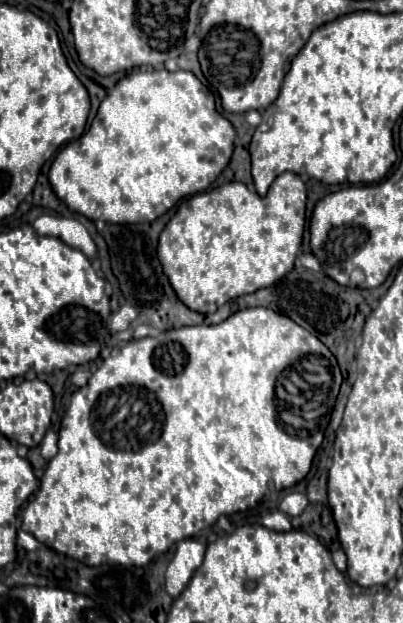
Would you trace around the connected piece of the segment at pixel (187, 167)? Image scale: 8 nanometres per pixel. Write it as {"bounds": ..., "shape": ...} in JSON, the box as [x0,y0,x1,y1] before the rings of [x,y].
{"bounds":[48,71,234,223],"shape":[[[136,71],[106,95],[88,133],[56,155],[48,179],[74,213],[106,223],[148,223],[182,197],[208,189],[228,165],[234,137],[232,123],[216,111],[214,95],[194,73]]]}

